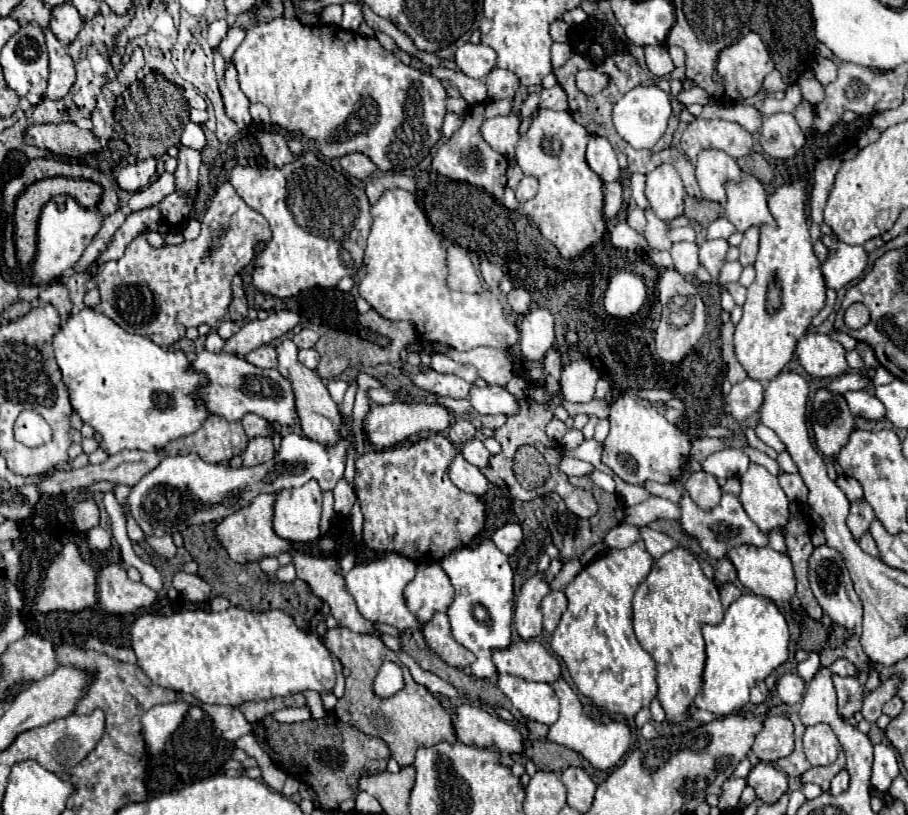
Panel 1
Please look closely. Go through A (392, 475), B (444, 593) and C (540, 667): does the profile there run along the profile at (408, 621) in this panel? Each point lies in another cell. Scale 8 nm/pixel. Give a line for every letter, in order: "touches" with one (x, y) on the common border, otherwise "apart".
A: touches (403, 555)
B: touches (405, 600)
C: apart

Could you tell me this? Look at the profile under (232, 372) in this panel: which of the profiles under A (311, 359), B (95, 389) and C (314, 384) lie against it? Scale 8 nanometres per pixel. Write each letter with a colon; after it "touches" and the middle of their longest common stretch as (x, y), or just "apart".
A: apart
B: touches (200, 387)
C: touches (291, 389)

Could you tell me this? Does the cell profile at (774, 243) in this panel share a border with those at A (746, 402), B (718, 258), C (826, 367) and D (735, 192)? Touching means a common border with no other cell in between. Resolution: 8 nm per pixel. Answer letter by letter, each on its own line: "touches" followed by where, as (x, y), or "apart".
A: touches (756, 379)
B: apart
C: touches (797, 340)
D: touches (769, 213)

